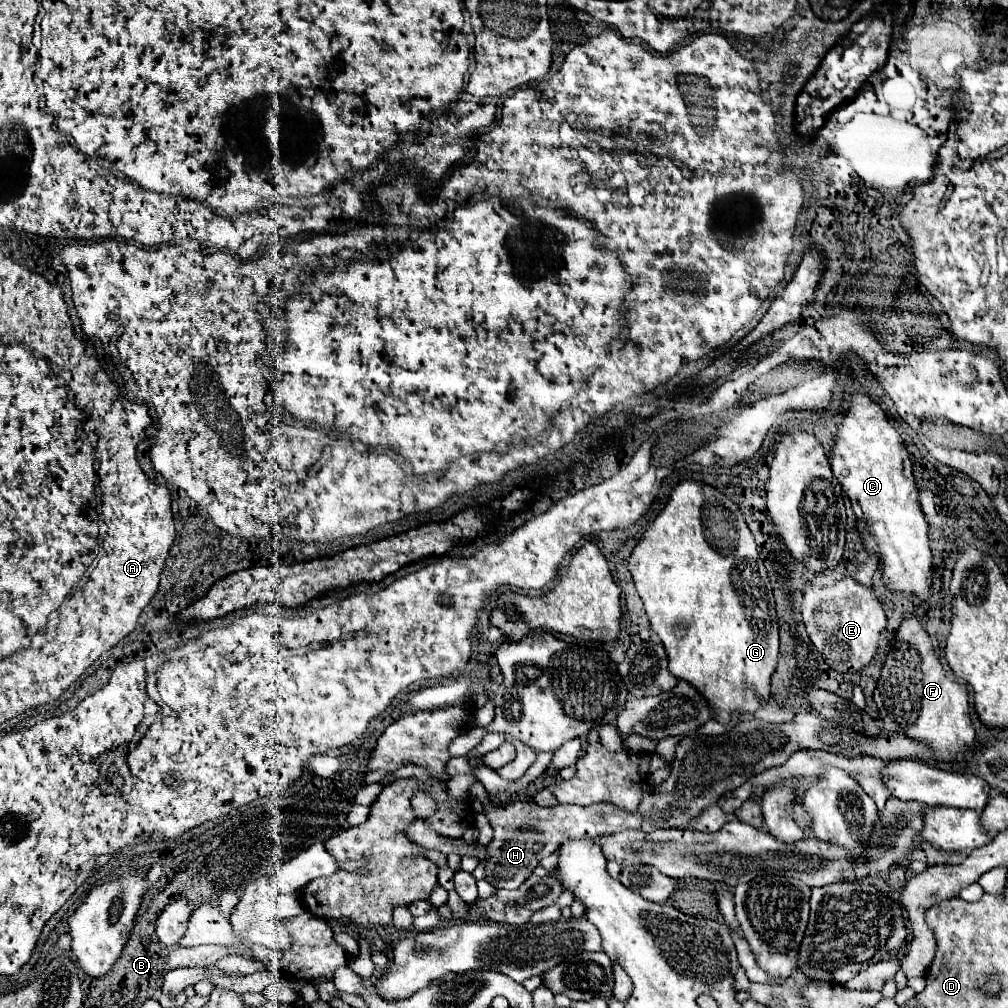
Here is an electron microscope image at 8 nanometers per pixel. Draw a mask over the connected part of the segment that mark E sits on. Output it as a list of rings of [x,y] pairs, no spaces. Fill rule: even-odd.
[[[844,577],[830,587],[806,587],[802,619],[814,647],[838,673],[858,673],[866,667],[874,659],[880,633],[886,627],[886,611],[872,587],[852,577]]]

